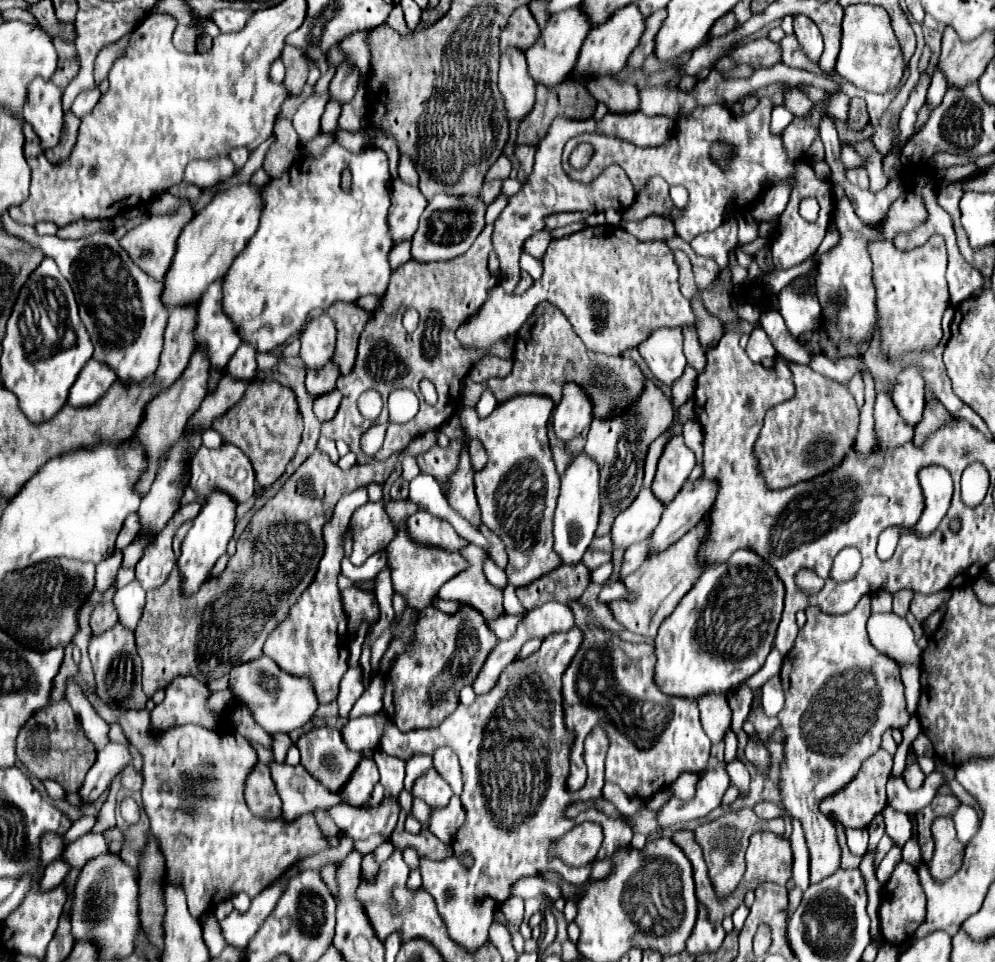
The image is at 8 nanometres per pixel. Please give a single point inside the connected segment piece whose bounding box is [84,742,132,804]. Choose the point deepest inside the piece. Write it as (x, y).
(115, 757)

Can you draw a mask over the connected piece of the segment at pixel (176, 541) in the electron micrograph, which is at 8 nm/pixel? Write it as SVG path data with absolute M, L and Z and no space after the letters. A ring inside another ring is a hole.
M192 521L185 522L176 532L173 539L173 550L175 554L175 558L178 559L180 556L180 547L183 539L187 535L188 531L192 527Z

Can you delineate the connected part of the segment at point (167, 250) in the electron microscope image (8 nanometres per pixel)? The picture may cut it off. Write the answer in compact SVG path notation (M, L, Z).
M188 204L178 206L172 214L150 214L140 226L126 232L126 236L120 240L120 246L132 256L132 260L152 278L162 280L172 264L174 252L176 252L176 240L182 232L182 228L194 218L194 212Z

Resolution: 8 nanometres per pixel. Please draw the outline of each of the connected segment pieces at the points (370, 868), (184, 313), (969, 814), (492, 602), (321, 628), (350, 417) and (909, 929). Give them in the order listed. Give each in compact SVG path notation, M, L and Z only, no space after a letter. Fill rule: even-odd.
M366 854L366 856L362 858L362 874L364 874L364 878L372 880L372 876L374 876L376 872L378 872L378 862L374 860L372 854Z
M186 304L170 310L168 326L164 332L164 350L160 356L160 366L156 376L164 380L164 384L174 384L184 368L190 362L192 352L196 350L196 304Z
M960 806L956 810L954 822L956 822L956 830L958 830L958 840L960 842L968 842L974 836L974 832L978 830L978 828L972 830L972 826L978 826L978 814L970 806Z
M470 544L468 548L462 550L462 556L468 558L470 568L466 572L460 572L452 580L448 580L440 588L438 598L470 604L476 610L480 610L480 614L486 620L494 620L494 618L502 616L504 614L504 608L502 608L502 590L496 588L496 586L492 586L484 578L484 572L482 572L482 562L484 562L486 554L478 546Z
M360 486L354 492L340 498L340 502L334 508L332 520L324 526L326 552L324 552L324 558L320 560L316 580L308 586L304 596L300 596L300 600L292 606L292 612L288 614L288 618L276 626L276 630L268 636L264 644L264 654L270 656L280 668L284 668L286 672L292 672L294 676L310 676L320 704L330 704L332 700L336 700L340 680L348 670L348 656L350 656L348 620L342 608L340 590L336 582L340 574L340 562L344 558L342 536L346 532L352 512L366 502L368 502L366 486Z
M488 224L484 232L478 236L478 240L472 244L472 248L466 254L458 256L456 260L428 262L428 264L408 260L400 268L392 270L390 284L380 298L380 306L374 310L374 316L368 320L360 336L356 368L352 370L352 374L338 378L338 390L342 394L340 412L334 416L334 420L322 424L324 436L330 440L344 440L350 446L350 450L358 456L358 462L384 460L384 456L390 456L392 452L402 452L410 440L422 436L428 430L436 430L440 424L444 424L454 414L454 408L460 406L460 388L464 376L484 356L512 360L514 348L506 342L506 338L486 350L468 348L456 340L458 326L464 324L470 316L478 314L488 298L488 292L500 284L500 266L492 246L492 232L494 226ZM410 306L414 306L420 312L420 324L412 334L408 334L402 326L402 316ZM424 356L430 356L430 360ZM422 378L432 380L436 386L438 402L432 408L426 406L426 402L422 400L418 388ZM396 388L408 388L420 398L420 412L408 424L402 426L388 424L386 400L388 394ZM366 390L378 390L384 398L384 410L376 422L362 418L356 406L358 396ZM374 424L388 424L386 438L380 452L366 456L360 448L360 436Z
M900 862L896 866L892 878L882 886L878 914L880 914L882 938L886 942L894 944L894 946L900 946L904 940L914 936L916 928L924 922L924 918L926 918L926 896L924 896L924 890L920 888L918 874L916 874L916 870L910 864Z

